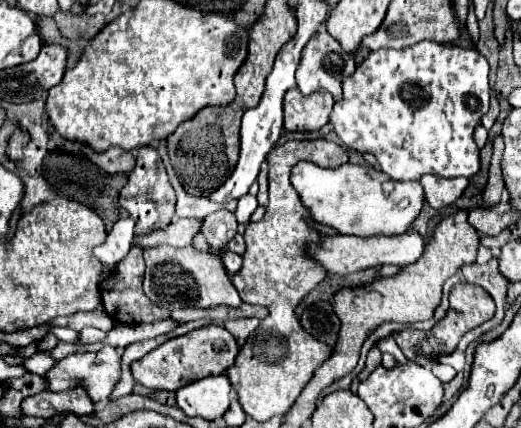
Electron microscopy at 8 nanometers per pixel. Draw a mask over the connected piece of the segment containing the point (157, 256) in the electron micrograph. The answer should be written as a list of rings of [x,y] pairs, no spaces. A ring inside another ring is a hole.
[[[235,236],[227,248],[219,250],[219,252],[197,252],[197,248],[193,246],[185,246],[185,248],[171,248],[171,246],[157,246],[157,248],[145,248],[143,250],[143,258],[147,264],[145,270],[145,280],[143,280],[143,290],[145,296],[161,308],[167,310],[177,310],[177,308],[211,308],[211,306],[239,306],[241,298],[235,290],[235,286],[231,284],[229,274],[225,272],[223,266],[223,252],[245,252],[246,245],[243,242],[243,236]],[[189,274],[193,276],[195,282],[189,282]]]

